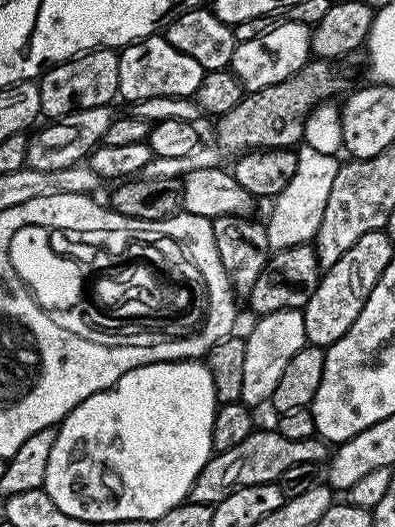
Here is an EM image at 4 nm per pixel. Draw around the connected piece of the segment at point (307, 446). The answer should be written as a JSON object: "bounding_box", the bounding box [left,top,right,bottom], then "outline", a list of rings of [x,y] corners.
{"bounding_box":[188,430,329,506],"outline":[[[254,430],[250,438],[238,442],[238,446],[217,452],[209,458],[188,492],[188,500],[215,506],[218,502],[222,502],[222,498],[230,498],[234,490],[242,490],[242,486],[275,484],[282,474],[286,474],[286,470],[290,470],[290,466],[319,465],[327,461],[329,456],[329,445],[319,438],[311,440],[282,438],[282,434],[275,430],[269,432]]]}

